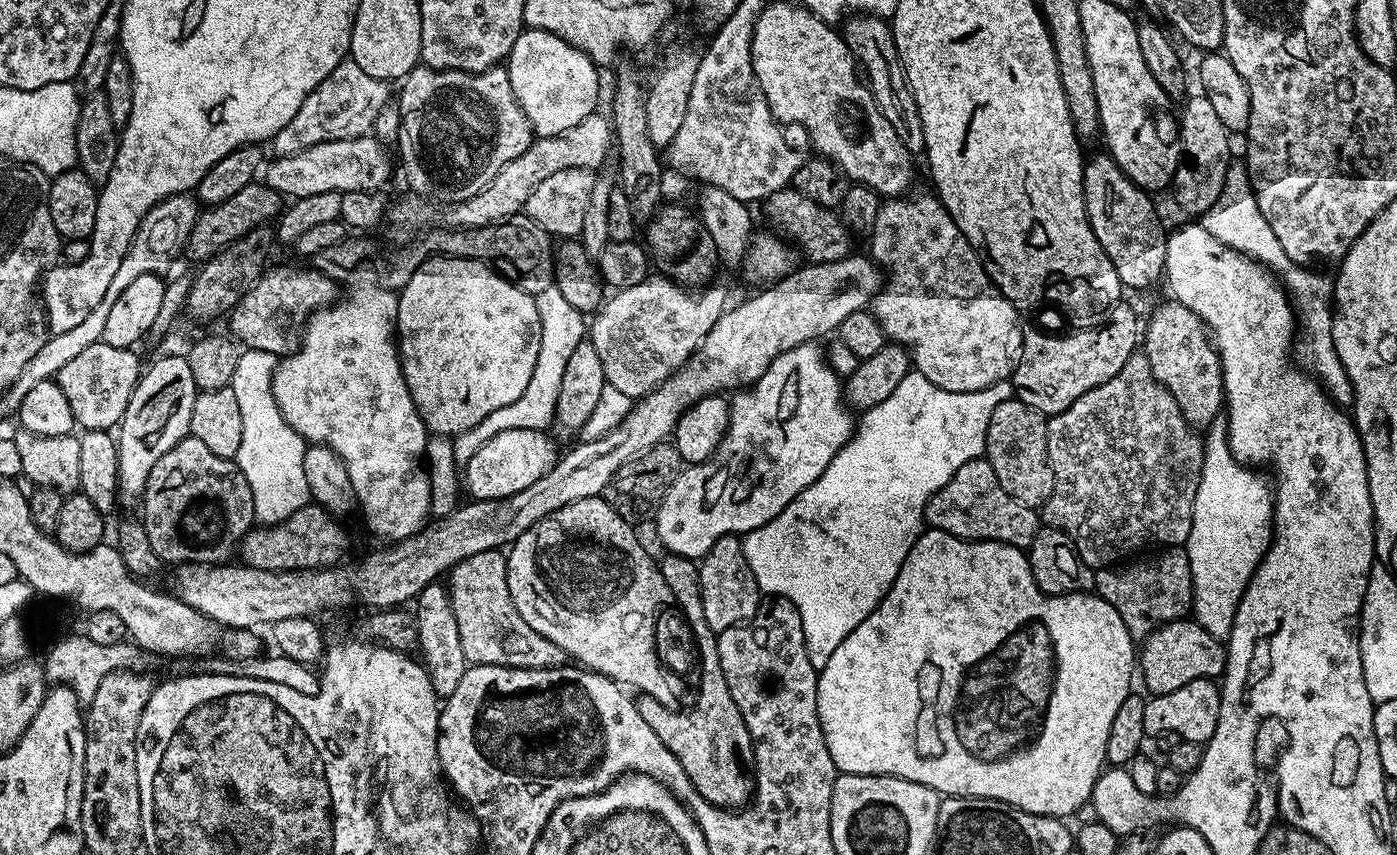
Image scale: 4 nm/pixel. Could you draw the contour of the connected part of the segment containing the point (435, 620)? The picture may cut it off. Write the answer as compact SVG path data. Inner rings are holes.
M430 583L416 596L414 605L416 608L412 613L416 622L417 647L422 652L420 656L437 697L445 700L457 690L468 667L448 591L441 583Z

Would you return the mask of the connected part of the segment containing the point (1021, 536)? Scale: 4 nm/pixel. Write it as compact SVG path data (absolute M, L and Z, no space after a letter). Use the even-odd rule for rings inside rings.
M987 458L966 462L942 490L932 495L926 502L924 522L928 528L937 528L963 540L993 540L1025 550L1042 527L1037 509L1010 498L1010 494L1002 490L1002 482L998 482L994 466L990 466Z

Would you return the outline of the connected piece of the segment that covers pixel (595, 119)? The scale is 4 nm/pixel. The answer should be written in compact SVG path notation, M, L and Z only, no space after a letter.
M600 115L582 118L578 126L570 126L570 130L562 130L562 134L533 139L532 145L518 154L514 162L506 162L506 166L502 166L502 170L498 170L494 179L481 192L474 194L474 198L451 205L445 211L448 213L445 214L443 223L458 228L481 228L487 224L498 224L517 215L525 207L531 192L552 174L575 168L603 169L608 151L611 148L613 151L614 148L614 129L609 117Z

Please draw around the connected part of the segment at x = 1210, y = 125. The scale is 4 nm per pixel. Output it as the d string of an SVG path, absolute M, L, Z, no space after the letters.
M1203 94L1189 95L1183 101L1184 113L1178 116L1178 140L1182 145L1182 159L1176 167L1176 204L1188 215L1199 218L1204 215L1222 194L1226 182L1226 170L1230 163L1228 157L1228 128L1225 117L1214 111L1214 106Z

